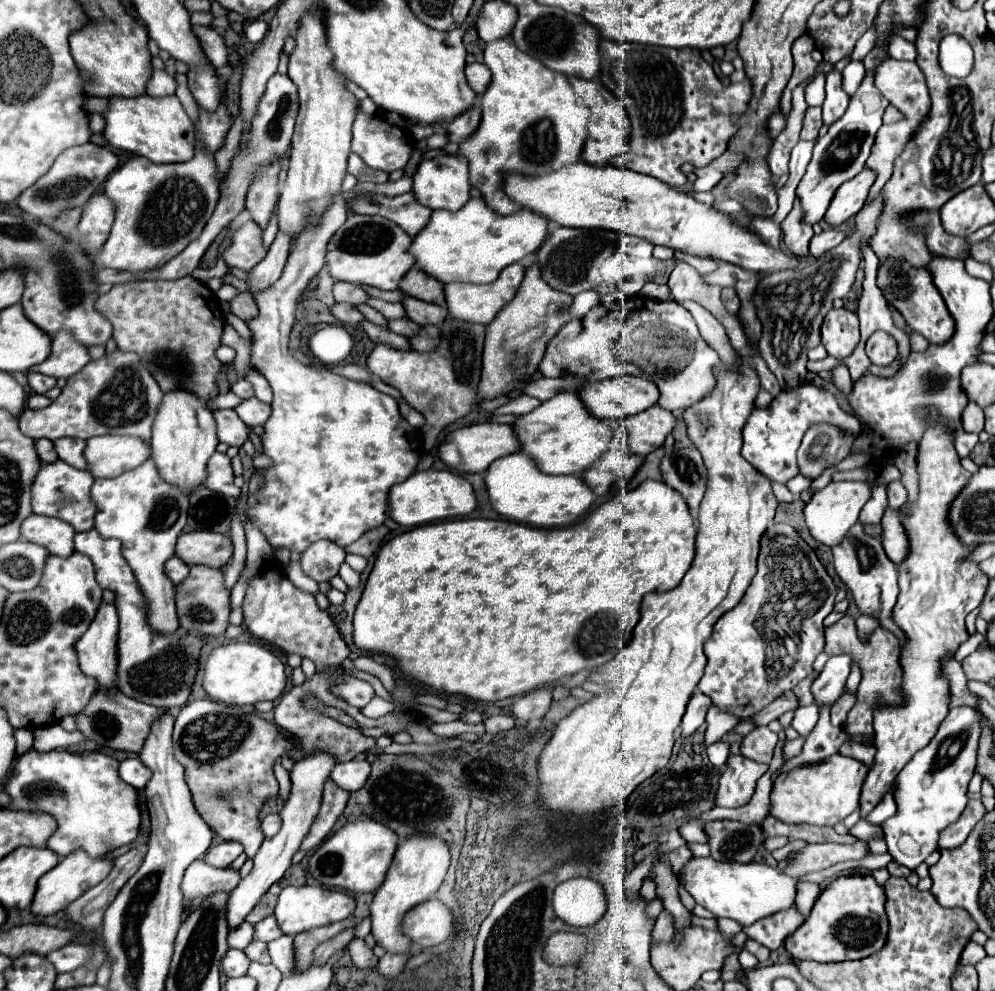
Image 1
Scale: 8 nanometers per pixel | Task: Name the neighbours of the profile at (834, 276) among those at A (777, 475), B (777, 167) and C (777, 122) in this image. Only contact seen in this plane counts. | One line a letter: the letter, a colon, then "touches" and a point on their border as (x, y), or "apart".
A: touches (794, 387)
B: apart
C: apart

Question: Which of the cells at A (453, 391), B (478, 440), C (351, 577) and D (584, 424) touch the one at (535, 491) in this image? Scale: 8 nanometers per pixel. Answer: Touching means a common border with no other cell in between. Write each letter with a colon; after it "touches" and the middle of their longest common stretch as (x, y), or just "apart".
A: apart
B: touches (499, 458)
C: apart
D: touches (544, 471)

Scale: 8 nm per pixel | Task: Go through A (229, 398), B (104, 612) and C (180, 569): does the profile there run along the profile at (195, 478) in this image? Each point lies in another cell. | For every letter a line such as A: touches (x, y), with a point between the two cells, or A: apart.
A: touches (207, 407)
B: apart
C: apart

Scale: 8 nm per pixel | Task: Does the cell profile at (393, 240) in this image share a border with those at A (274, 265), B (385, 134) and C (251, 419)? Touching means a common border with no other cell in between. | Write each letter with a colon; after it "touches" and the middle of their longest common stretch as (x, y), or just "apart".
A: apart
B: apart
C: apart

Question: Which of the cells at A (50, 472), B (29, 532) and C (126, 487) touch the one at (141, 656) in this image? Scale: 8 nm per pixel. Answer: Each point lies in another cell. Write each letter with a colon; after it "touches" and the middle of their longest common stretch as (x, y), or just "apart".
A: touches (85, 531)
B: touches (72, 542)
C: touches (136, 582)

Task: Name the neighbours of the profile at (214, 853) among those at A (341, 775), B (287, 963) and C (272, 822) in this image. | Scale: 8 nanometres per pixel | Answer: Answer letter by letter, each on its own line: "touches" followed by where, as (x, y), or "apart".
A: apart
B: apart
C: apart

